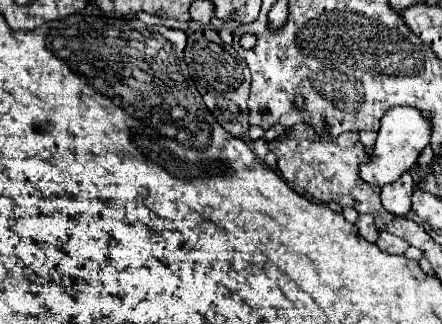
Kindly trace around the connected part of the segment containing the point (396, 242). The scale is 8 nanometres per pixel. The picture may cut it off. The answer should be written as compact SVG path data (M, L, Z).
M380 232L380 238L378 238L378 248L388 252L388 254L404 254L408 250L408 242L394 236L394 234L388 234L388 232Z

